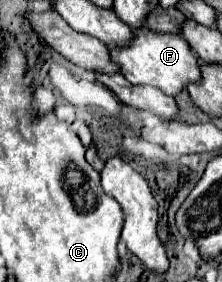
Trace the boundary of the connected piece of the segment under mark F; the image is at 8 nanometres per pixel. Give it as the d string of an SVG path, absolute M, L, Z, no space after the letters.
M146 27L134 31L134 41L126 49L112 49L112 59L120 65L122 75L132 85L152 85L160 89L162 93L168 93L176 97L188 83L200 83L200 65L198 57L192 53L190 45L180 35L168 35L168 33L152 33Z

